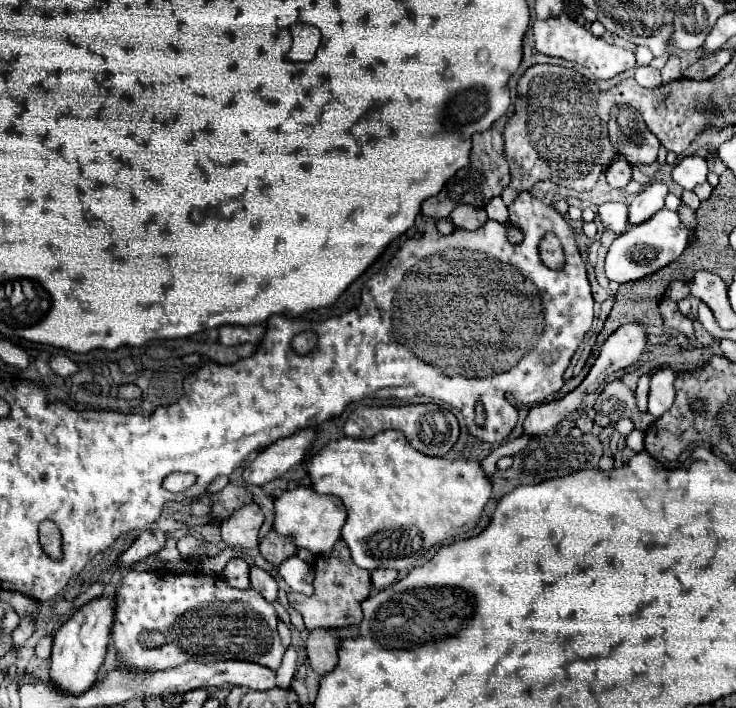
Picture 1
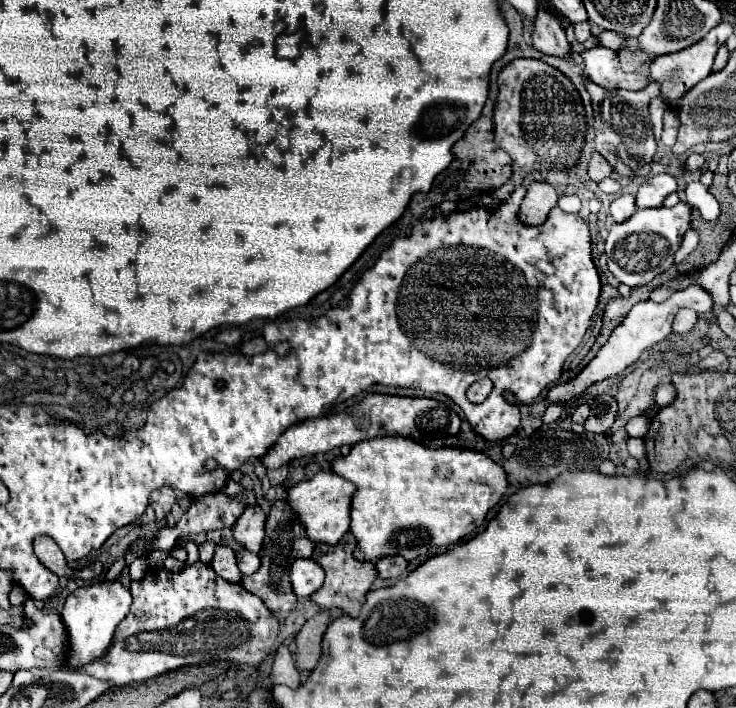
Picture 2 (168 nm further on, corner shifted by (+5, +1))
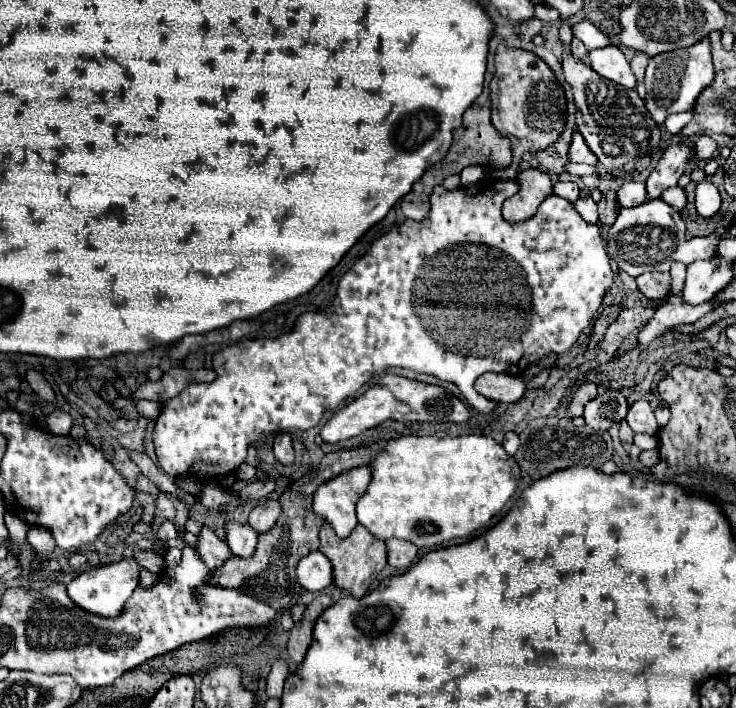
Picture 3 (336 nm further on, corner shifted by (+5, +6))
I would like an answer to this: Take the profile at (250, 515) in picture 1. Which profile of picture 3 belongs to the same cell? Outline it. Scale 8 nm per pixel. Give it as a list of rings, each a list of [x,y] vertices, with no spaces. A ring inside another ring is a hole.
[[[263,499],[257,503],[257,507],[251,511],[249,515],[249,525],[257,531],[257,533],[263,533],[263,531],[269,531],[275,521],[279,519],[281,515],[281,505],[279,501],[273,501],[273,499]]]

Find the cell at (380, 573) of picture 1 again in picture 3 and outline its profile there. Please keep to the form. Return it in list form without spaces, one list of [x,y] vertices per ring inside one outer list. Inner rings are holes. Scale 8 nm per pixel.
[[[389,539],[387,543],[387,555],[389,555],[389,565],[397,569],[409,569],[417,557],[417,547],[413,543],[403,541],[403,539]]]

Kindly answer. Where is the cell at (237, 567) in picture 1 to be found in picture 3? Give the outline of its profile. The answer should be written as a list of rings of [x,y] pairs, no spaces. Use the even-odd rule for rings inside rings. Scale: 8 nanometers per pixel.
[[[203,527],[197,543],[195,543],[195,551],[197,555],[201,555],[201,561],[207,563],[207,567],[217,569],[225,563],[225,559],[229,559],[233,553],[229,551],[229,547],[225,545],[225,541],[221,541],[209,527]]]

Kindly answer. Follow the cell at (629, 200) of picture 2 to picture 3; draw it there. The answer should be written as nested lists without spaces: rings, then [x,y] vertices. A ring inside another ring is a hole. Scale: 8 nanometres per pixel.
[[[635,181],[623,183],[617,191],[617,201],[621,207],[635,207],[635,205],[645,203],[647,201],[645,183],[635,183]]]

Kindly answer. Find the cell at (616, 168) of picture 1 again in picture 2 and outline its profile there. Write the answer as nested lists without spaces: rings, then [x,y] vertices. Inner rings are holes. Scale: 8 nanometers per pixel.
[[[593,152],[591,156],[591,162],[589,162],[589,176],[593,182],[601,182],[605,178],[609,178],[613,174],[613,168],[609,168],[609,162],[599,154],[599,152]]]

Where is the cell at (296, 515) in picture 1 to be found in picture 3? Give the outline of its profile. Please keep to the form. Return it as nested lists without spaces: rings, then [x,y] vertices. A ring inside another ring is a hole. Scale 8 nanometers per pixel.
[[[371,467],[349,469],[323,483],[313,495],[313,511],[333,525],[339,537],[349,537],[357,527],[355,505],[371,483]]]

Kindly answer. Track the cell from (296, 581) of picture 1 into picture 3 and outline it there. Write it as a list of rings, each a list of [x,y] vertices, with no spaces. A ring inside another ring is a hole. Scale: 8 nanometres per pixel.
[[[313,551],[297,565],[297,581],[303,591],[321,591],[333,583],[331,561],[321,553]]]

